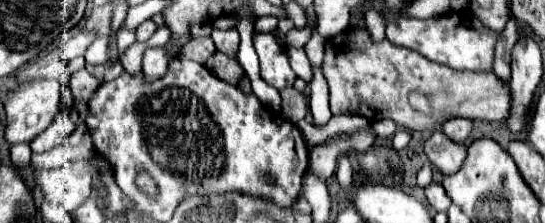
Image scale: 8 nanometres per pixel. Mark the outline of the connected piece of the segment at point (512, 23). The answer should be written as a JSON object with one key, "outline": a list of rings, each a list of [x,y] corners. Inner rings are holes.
{"outline":[[[511,18],[507,21],[505,29],[497,35],[497,45],[495,45],[495,65],[493,65],[493,71],[503,81],[509,81],[509,77],[511,77],[511,69],[509,69],[511,57],[509,57],[509,53],[511,53],[511,47],[515,45],[515,41],[517,41],[516,20]]]}

